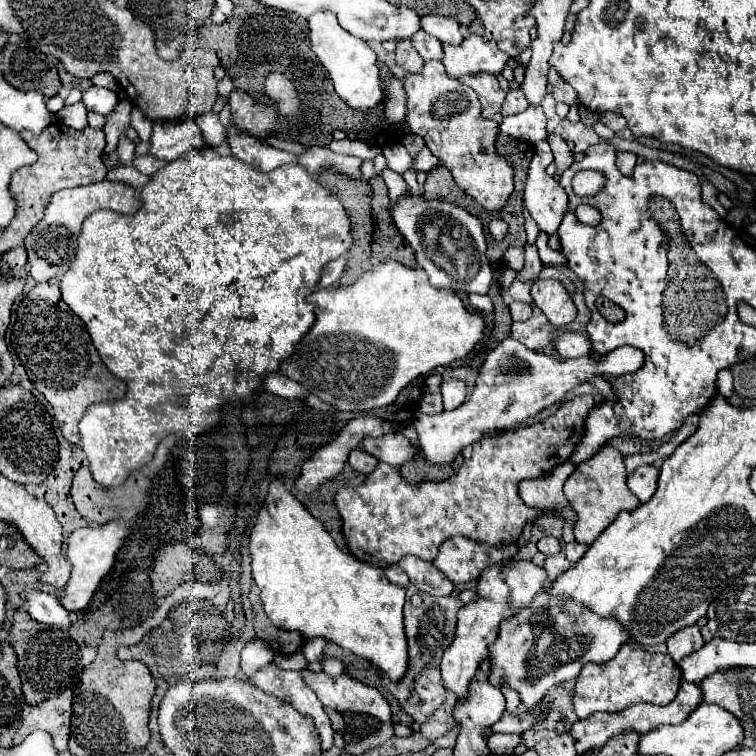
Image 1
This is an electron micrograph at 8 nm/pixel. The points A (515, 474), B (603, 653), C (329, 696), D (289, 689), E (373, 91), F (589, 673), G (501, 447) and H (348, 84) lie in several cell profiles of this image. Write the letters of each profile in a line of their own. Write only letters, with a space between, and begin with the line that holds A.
A G
B
C
D
E H
F

